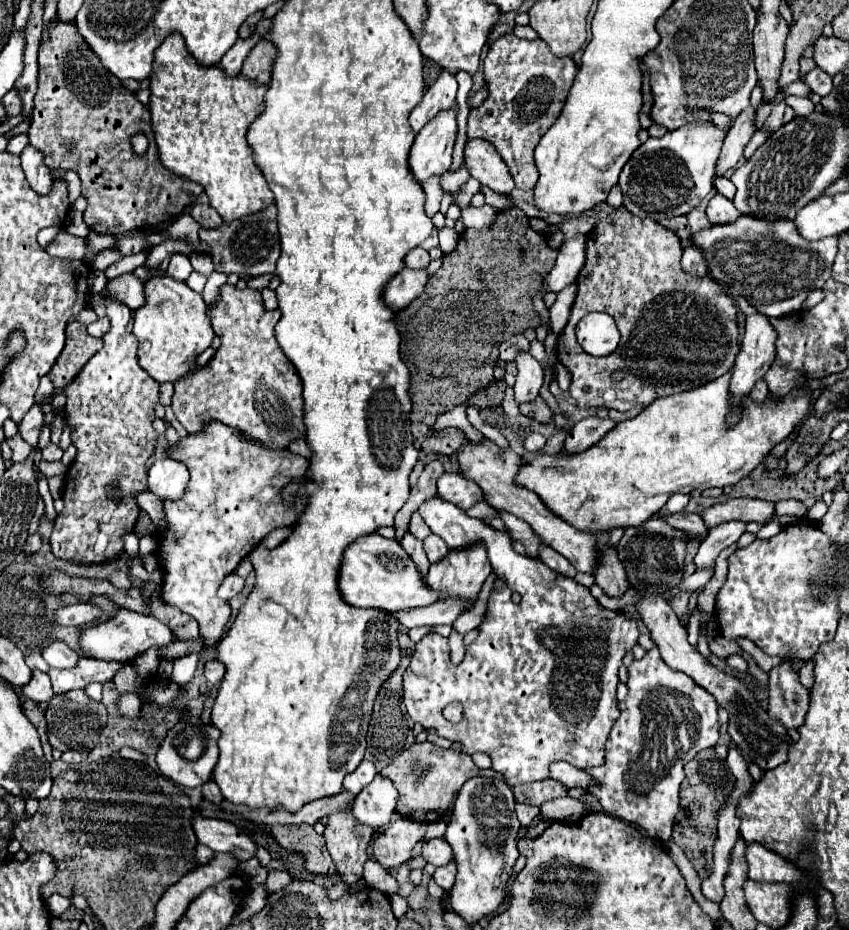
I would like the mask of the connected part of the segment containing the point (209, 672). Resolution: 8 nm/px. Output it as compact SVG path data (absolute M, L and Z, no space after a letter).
M209 660L205 664L205 678L211 682L211 684L219 684L223 680L223 674L225 674L225 666L217 660Z

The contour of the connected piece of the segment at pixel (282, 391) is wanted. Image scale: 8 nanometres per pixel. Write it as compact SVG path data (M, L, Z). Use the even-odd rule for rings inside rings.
M231 284L221 286L217 300L207 310L221 346L207 366L173 382L175 394L171 408L177 420L187 432L197 432L207 420L221 420L273 448L287 448L291 440L303 438L301 380L273 336L273 326L281 318L281 312L265 310L259 290L239 290Z

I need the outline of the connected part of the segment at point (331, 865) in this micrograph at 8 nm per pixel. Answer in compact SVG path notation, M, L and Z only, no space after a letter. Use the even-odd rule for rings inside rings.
M309 824L271 826L273 838L289 852L301 852L307 858L305 868L315 874L335 874L337 866L325 848L325 838Z

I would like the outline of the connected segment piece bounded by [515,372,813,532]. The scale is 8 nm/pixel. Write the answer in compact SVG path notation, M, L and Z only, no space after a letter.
M731 372L717 378L715 382L699 386L697 390L657 398L657 402L649 404L635 418L617 424L589 450L577 456L565 456L565 454L535 456L529 464L523 466L523 470L517 474L515 480L517 484L533 490L553 514L557 514L577 530L585 532L643 524L655 512L659 512L667 504L669 496L673 496L675 492L689 494L691 490L733 486L741 478L749 476L751 470L755 470L763 462L763 458L809 416L809 410L813 406L811 402L813 392L809 388L811 382L807 382L807 376L801 374L795 380L795 388L783 398L767 398L763 404L757 404L747 394L741 404L741 420L729 426L727 424L727 414L731 410L729 380Z

